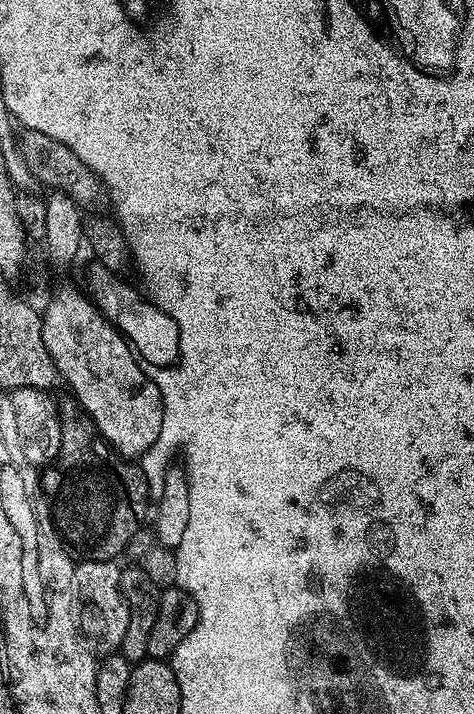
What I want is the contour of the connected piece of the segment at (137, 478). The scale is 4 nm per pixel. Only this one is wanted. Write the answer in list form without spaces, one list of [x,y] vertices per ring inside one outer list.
[[[61,399],[58,407],[62,430],[60,449],[54,463],[43,469],[44,476],[42,472],[42,492],[48,495],[52,507],[50,519],[57,533],[73,549],[76,547],[81,557],[115,561],[138,529],[136,512],[147,508],[149,511],[150,482],[135,463],[123,462],[117,456],[77,400]]]

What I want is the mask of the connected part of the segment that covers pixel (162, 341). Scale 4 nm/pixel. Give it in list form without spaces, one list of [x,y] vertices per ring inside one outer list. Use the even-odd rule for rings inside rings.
[[[93,263],[88,272],[90,299],[98,311],[120,332],[131,345],[133,352],[145,365],[164,368],[164,346],[180,342],[178,326],[170,314],[166,314],[143,291],[131,288],[117,273],[106,266]]]

